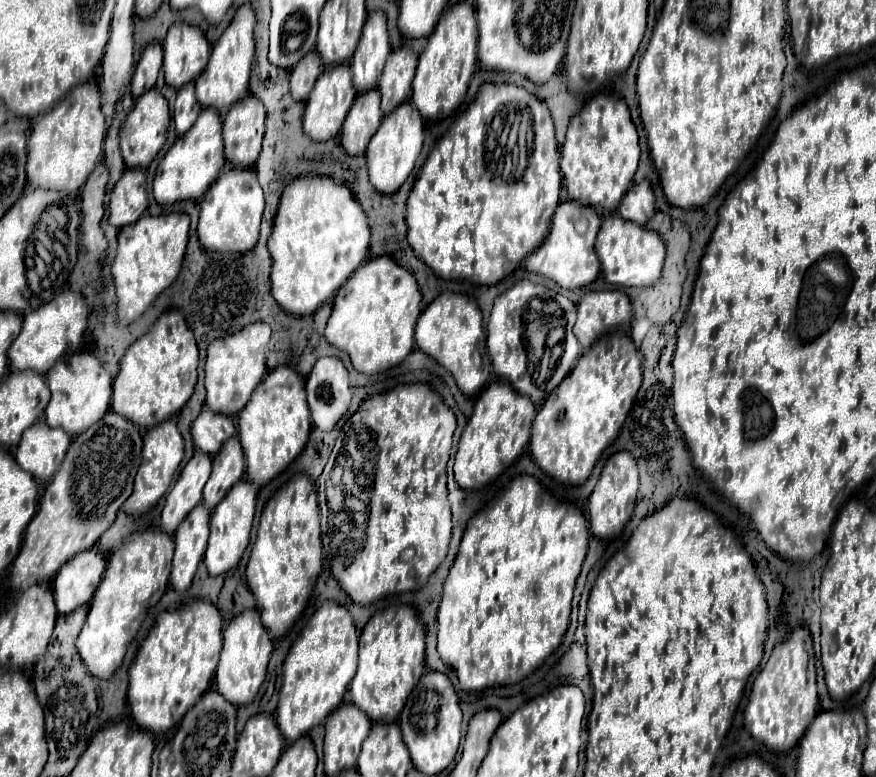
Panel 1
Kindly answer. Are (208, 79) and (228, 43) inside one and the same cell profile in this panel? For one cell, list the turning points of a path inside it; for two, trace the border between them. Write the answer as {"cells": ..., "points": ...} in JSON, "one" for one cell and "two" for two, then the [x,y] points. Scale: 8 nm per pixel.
{"cells":"one","points":[[220,61]]}

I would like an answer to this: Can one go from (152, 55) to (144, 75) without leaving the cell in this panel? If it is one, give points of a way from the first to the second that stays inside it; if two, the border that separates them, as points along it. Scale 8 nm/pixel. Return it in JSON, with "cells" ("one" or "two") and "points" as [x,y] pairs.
{"cells":"one","points":[[152,67]]}

